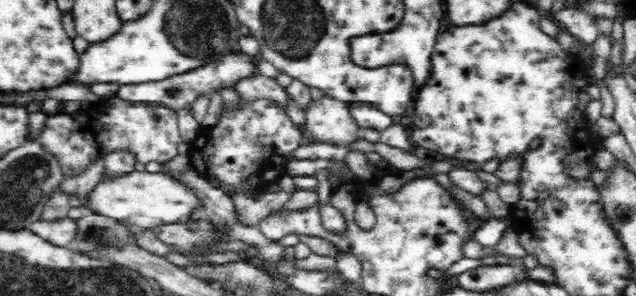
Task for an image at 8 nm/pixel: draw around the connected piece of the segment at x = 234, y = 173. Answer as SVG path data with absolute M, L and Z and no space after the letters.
M240 96L238 102L232 102L232 104L226 104L223 101L218 122L209 128L202 127L199 135L189 145L191 166L210 181L212 179L218 181L218 185L221 185L231 198L238 194L257 194L264 191L268 185L276 183L287 174L288 164L294 160L294 150L311 141L306 130L294 124L285 109L286 107L280 101L270 97L248 99Z

